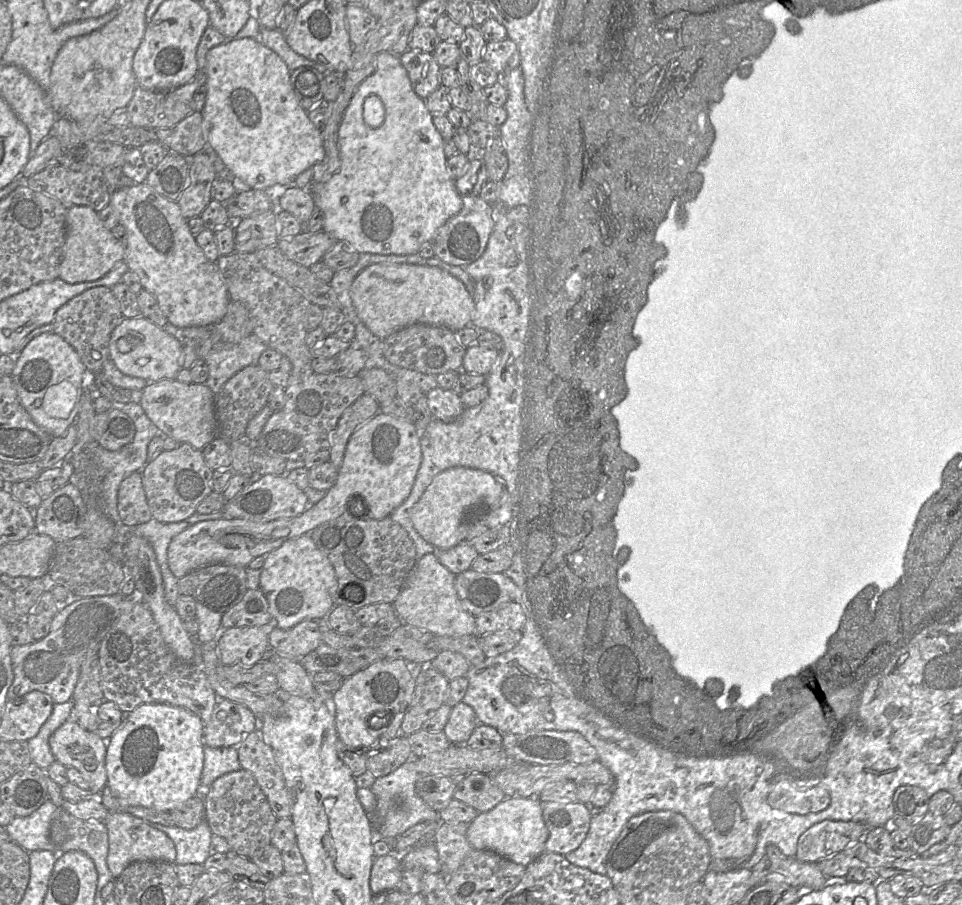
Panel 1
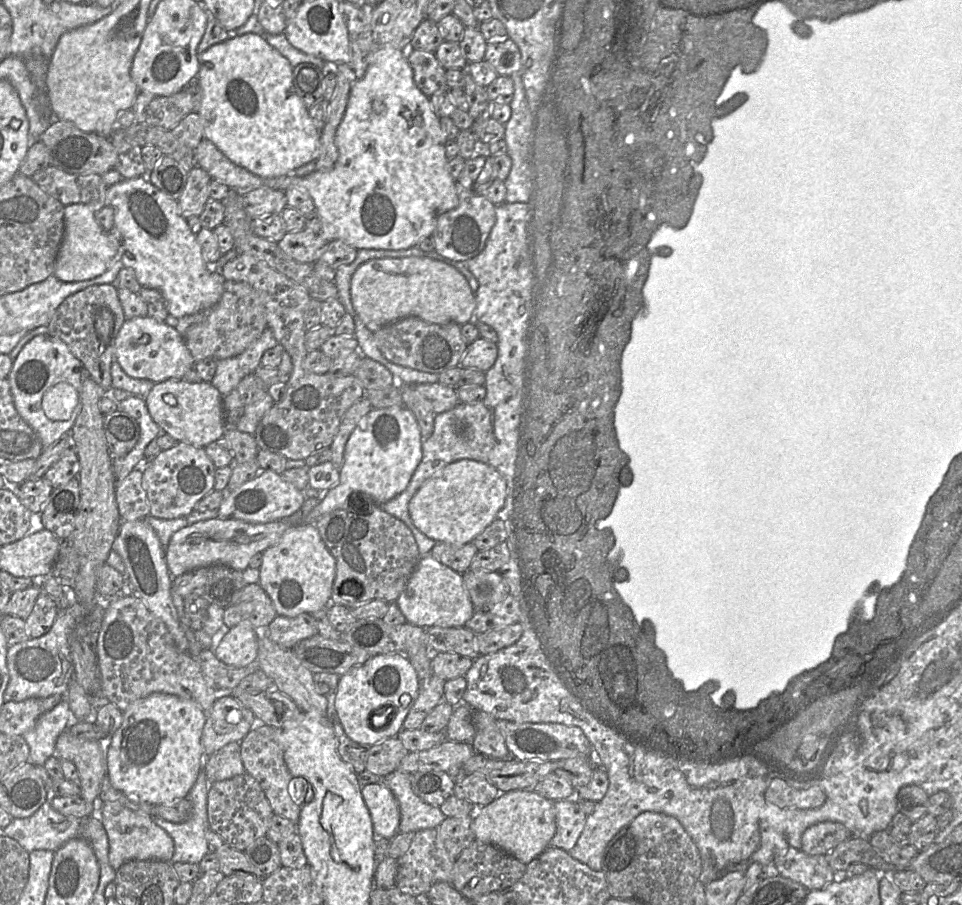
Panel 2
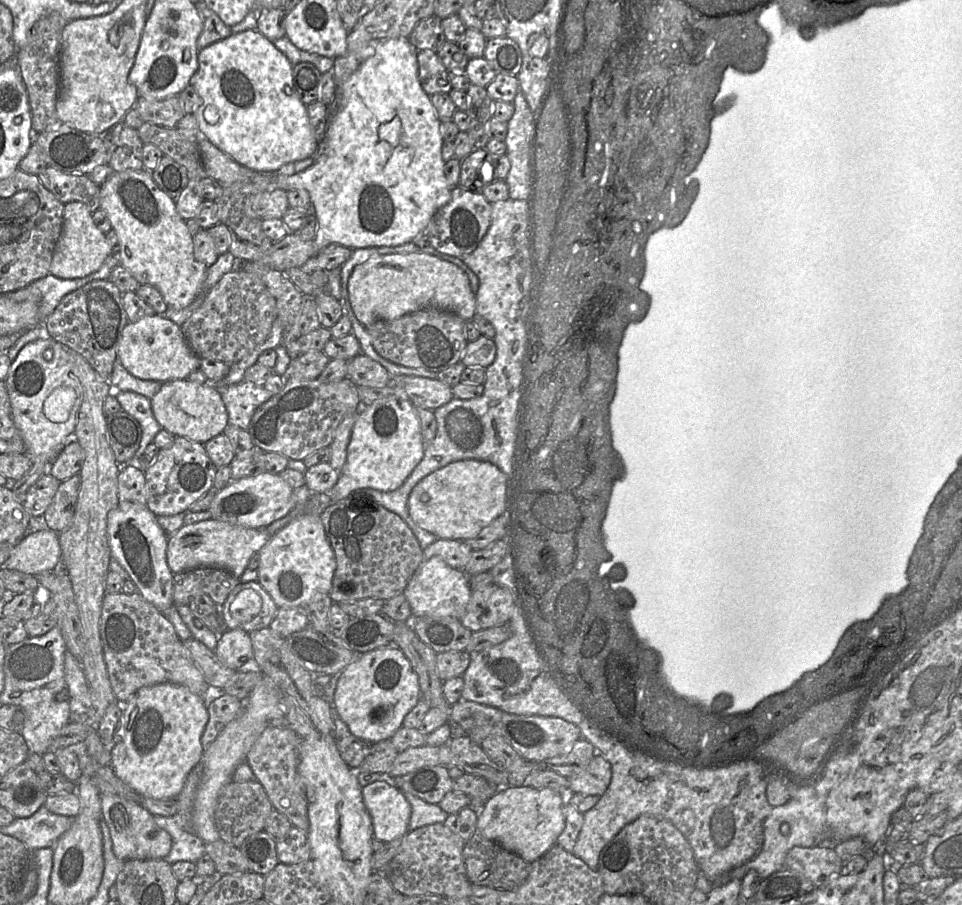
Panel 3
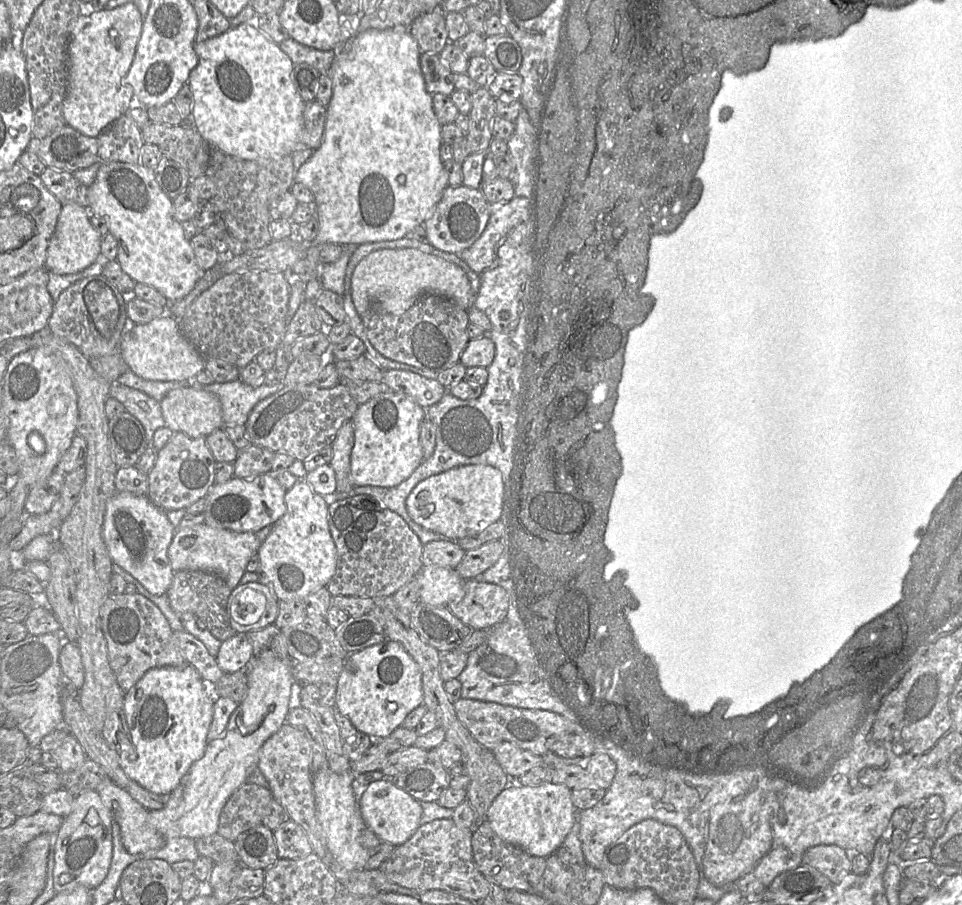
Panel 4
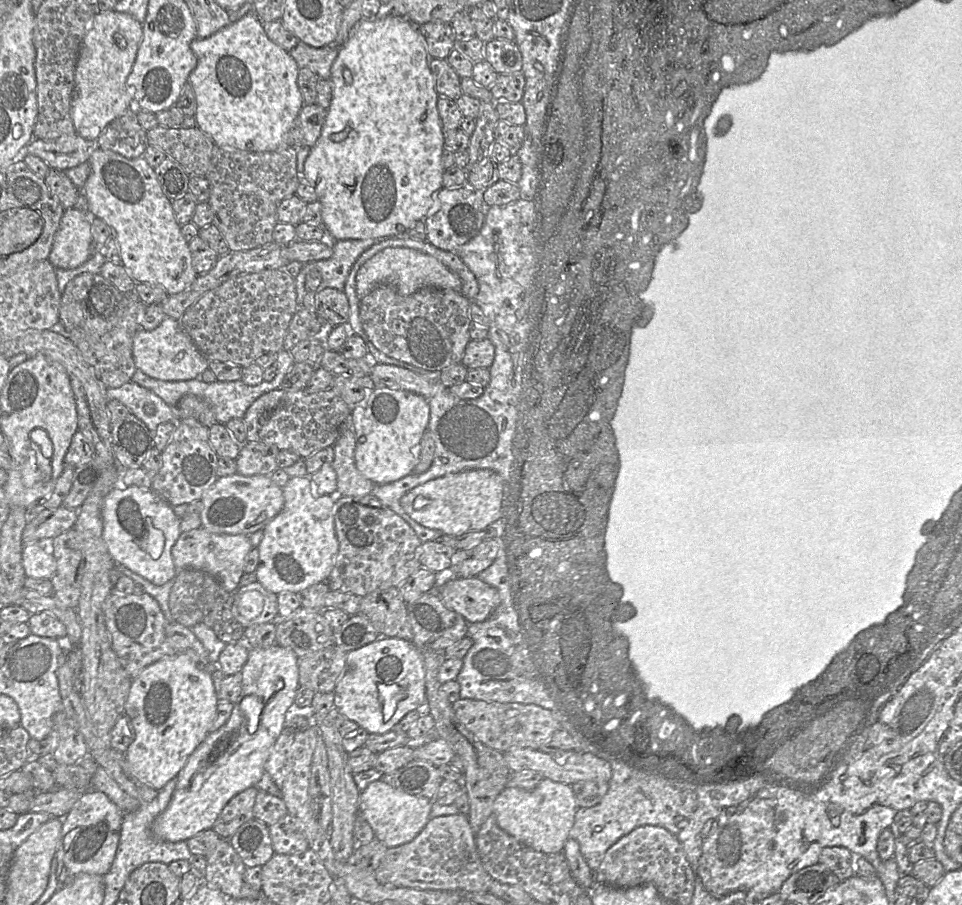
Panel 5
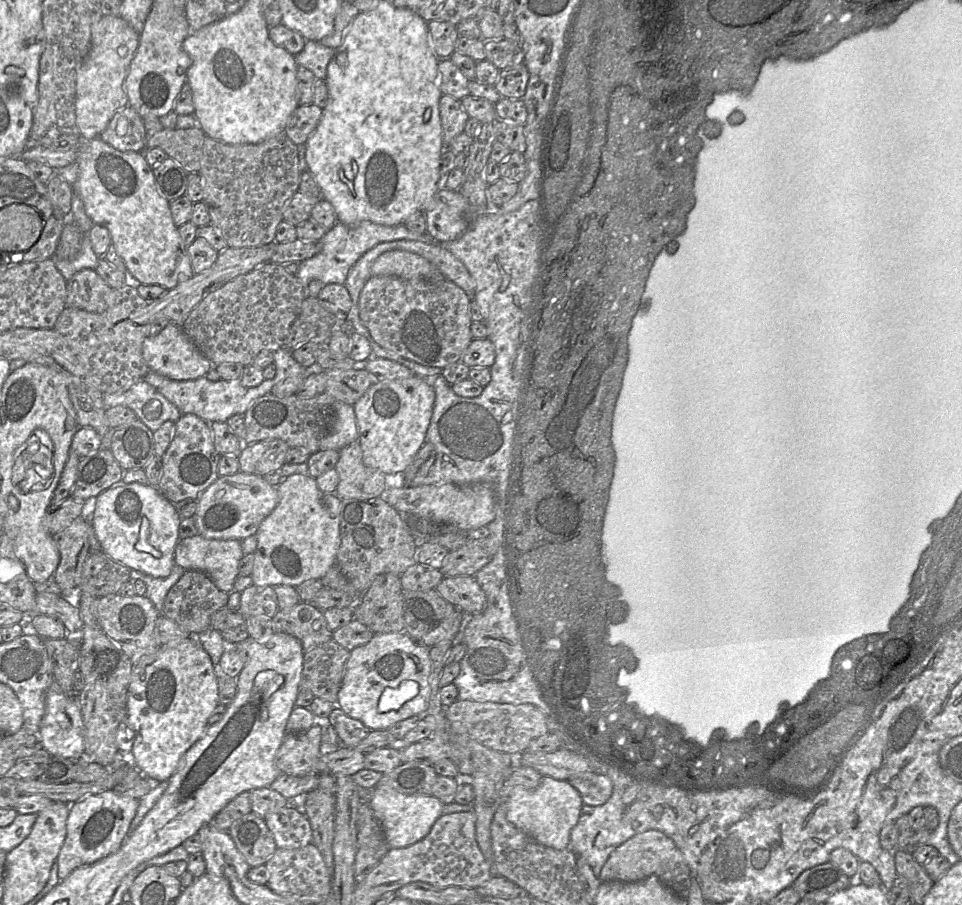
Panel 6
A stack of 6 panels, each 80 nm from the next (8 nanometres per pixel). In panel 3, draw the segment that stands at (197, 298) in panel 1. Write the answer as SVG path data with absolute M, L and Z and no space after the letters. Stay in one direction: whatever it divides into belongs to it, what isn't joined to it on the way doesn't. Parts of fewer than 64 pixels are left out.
M142 170L114 171L101 185L100 209L108 217L119 242L119 264L124 266L141 285L159 290L168 308L183 309L202 292L207 266L194 256L193 236L186 221L176 210L176 200L162 191L153 180L151 172Z

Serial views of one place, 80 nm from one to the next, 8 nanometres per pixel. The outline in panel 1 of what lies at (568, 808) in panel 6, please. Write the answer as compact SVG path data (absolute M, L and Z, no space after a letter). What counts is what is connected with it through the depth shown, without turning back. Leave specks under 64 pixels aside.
M537 797L505 798L491 810L477 814L468 824L466 837L473 849L492 850L526 867L545 851L548 838L541 801Z

